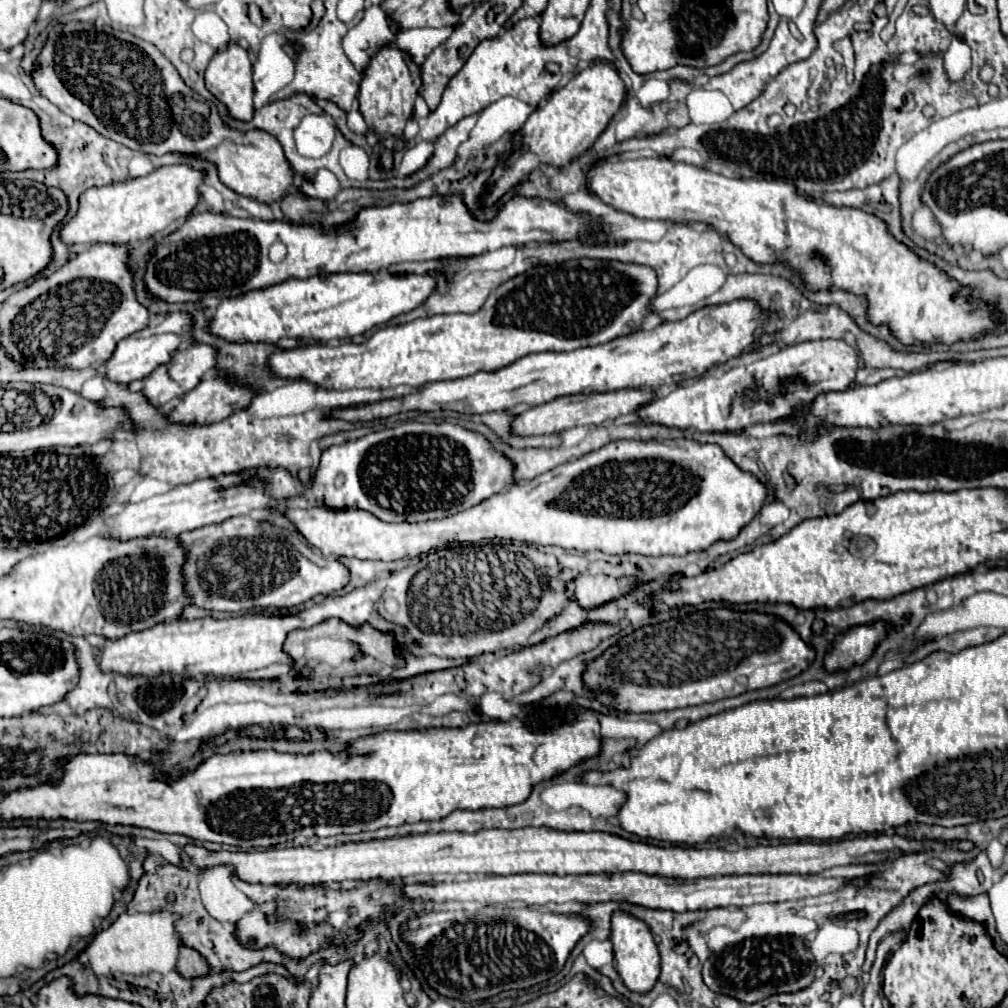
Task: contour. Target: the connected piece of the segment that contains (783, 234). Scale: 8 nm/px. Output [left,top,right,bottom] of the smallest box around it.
[590,158,1004,346]

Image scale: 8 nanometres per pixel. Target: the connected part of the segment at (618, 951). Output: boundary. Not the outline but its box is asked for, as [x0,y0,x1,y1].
[610,910,660,992]

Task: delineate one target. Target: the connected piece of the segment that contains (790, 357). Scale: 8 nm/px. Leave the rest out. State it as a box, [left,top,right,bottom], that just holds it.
[634,340,860,432]

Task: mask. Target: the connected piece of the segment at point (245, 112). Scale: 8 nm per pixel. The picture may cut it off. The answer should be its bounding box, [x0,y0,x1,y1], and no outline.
[206,44,254,122]

